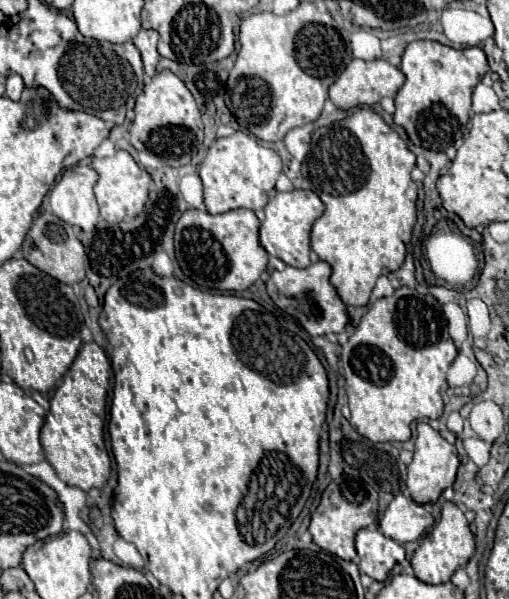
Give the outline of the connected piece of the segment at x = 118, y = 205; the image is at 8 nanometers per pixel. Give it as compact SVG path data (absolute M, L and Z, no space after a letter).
M118 150L114 156L108 158L94 158L90 166L98 172L98 180L94 184L94 194L100 206L100 216L110 222L118 224L124 218L134 218L144 210L148 200L148 182L152 180L146 170L142 170L134 158L126 150Z

